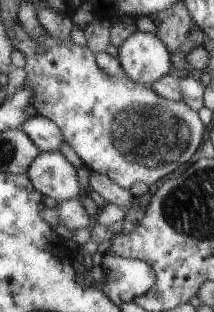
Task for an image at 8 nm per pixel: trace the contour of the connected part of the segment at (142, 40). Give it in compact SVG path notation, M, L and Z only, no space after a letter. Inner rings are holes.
M136 30L118 48L118 59L128 79L152 90L160 77L176 73L169 51L158 36Z

